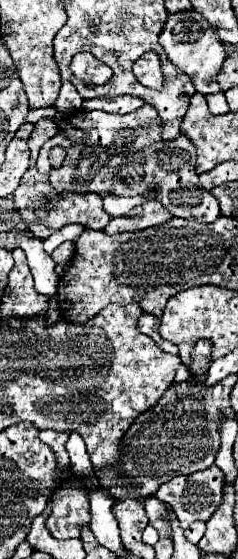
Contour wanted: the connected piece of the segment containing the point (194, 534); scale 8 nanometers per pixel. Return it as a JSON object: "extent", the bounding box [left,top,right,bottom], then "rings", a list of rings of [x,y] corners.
{"extent":[186,523,206,543],"rings":[[[192,523],[188,529],[186,529],[186,539],[192,541],[192,543],[198,543],[202,539],[206,531],[206,523]]]}

